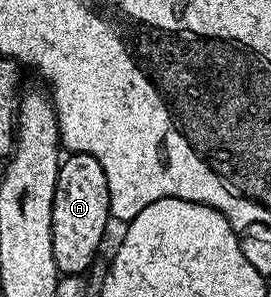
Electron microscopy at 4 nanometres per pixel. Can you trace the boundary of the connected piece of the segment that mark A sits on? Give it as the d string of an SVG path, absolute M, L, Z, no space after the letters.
M82 151L66 154L55 181L55 201L51 209L51 249L61 275L86 274L103 240L109 217L107 173L103 173L103 165Z

